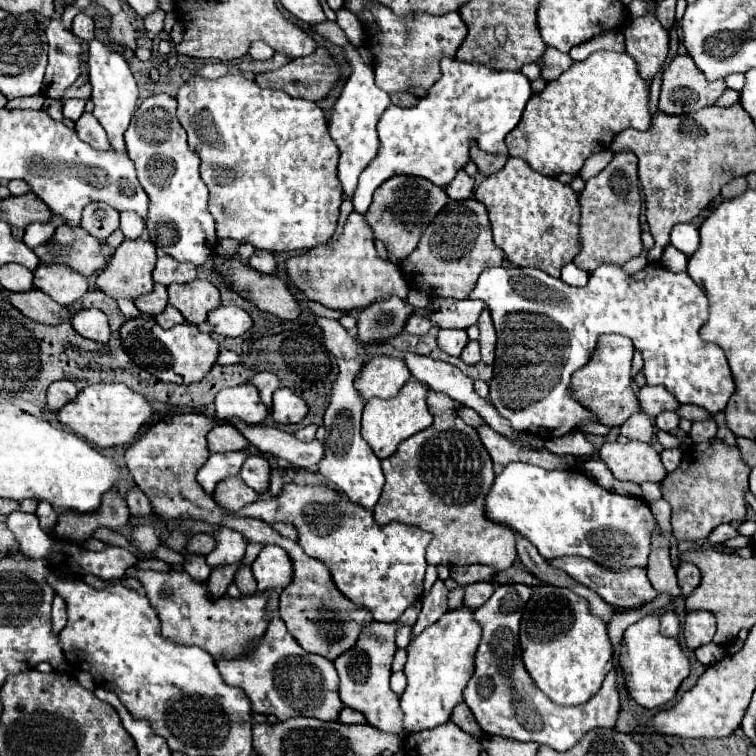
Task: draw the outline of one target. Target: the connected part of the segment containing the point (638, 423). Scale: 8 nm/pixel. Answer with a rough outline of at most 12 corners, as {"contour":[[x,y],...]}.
{"contour":[[635,413],[621,425],[627,439],[649,443],[653,421]]}

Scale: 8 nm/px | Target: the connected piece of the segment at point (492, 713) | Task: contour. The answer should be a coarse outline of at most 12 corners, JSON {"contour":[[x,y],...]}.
{"contour":[[495,587],[463,701],[485,733],[567,751],[619,719],[617,671],[565,707],[527,673],[533,589]]}

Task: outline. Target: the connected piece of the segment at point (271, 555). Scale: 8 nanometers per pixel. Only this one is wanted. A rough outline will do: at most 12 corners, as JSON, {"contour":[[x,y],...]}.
{"contour":[[265,545],[251,565],[259,591],[283,589],[293,567],[285,549]]}

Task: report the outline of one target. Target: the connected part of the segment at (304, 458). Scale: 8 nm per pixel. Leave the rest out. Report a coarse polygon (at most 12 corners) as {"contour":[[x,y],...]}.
{"contour":[[233,425],[259,451],[301,469],[315,467],[323,443],[303,443],[281,429]]}

